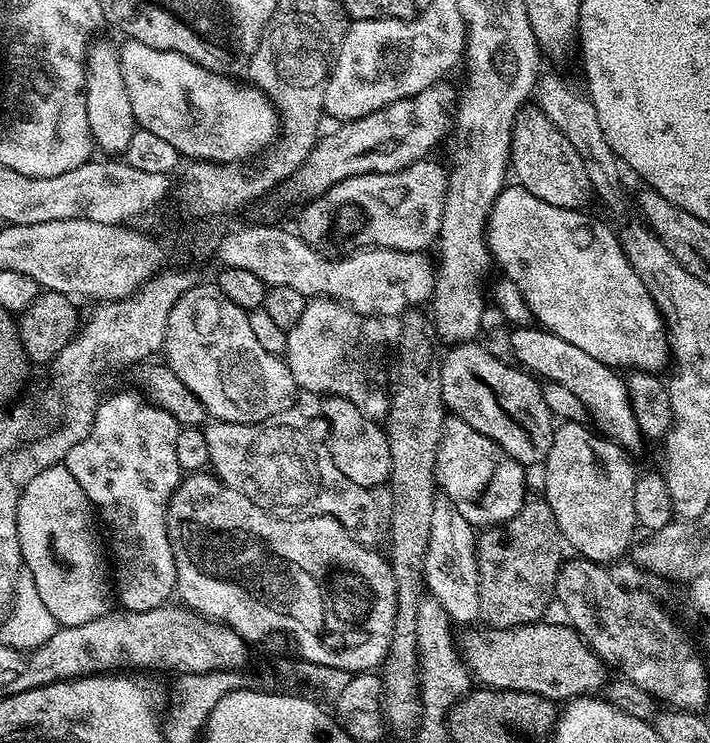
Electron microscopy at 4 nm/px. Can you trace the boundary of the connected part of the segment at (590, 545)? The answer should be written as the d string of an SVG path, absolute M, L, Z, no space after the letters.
M565 420L555 425L550 450L542 465L544 471L542 498L550 506L550 510L554 510L554 518L560 528L563 543L567 547L569 544L576 551L573 553L579 554L585 560L594 560L598 564L608 566L611 565L611 560L618 559L624 551L625 555L633 547L632 535L638 532L634 510L638 470L628 456L631 455L616 441L601 438L587 423Z

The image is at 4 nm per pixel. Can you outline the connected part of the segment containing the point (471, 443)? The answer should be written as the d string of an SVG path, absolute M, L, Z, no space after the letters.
M448 414L438 442L435 483L466 522L473 526L504 526L522 510L525 465L519 464L498 442L478 434L470 422Z

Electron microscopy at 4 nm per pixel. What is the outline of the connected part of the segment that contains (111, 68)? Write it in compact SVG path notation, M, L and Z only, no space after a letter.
M89 43L88 55L84 58L84 93L86 94L86 118L88 119L88 134L93 145L101 148L104 154L124 154L138 129L134 110L130 106L130 94L126 94L126 82L122 78L120 56L115 47L108 44Z

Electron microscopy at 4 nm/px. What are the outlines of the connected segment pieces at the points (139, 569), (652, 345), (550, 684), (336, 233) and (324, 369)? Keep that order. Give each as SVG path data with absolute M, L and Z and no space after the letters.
M120 392L109 400L108 397L101 399L90 436L78 442L66 459L70 474L78 478L102 524L104 520L108 527L108 536L112 539L112 560L116 563L114 596L119 607L126 612L149 612L162 608L173 599L176 590L174 550L168 537L168 504L182 479L175 454L182 427L157 403L143 398L136 392Z
M506 186L498 194L488 216L486 239L491 259L503 275L522 290L526 306L530 306L533 321L558 338L566 338L578 350L586 350L590 358L624 370L663 373L670 364L668 334L664 319L650 298L642 278L634 274L620 245L620 237L608 224L587 216L587 211L558 208L542 198L534 198L519 186Z
M564 622L548 623L521 624L518 628L480 626L477 632L466 633L464 640L462 636L462 659L468 665L469 673L475 679L477 676L483 687L502 692L537 692L539 696L545 696L553 702L568 702L577 696L599 693L610 676L604 661L575 628Z
M432 158L420 159L396 173L364 173L346 178L330 186L315 200L299 209L300 217L295 231L315 251L324 256L343 257L361 249L392 248L394 251L423 252L440 239L442 210L448 193L450 172L447 167L435 164Z
M327 296L309 299L285 342L288 369L294 374L297 389L304 390L309 384L325 397L341 396L354 402L367 419L383 421L390 395L384 375L389 375L390 368L384 365L384 328L380 324L377 317L358 313Z

